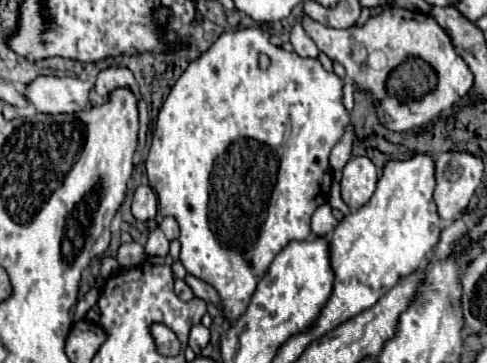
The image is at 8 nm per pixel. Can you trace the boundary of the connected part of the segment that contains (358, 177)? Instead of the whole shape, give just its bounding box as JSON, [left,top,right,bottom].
[342,157,376,211]

